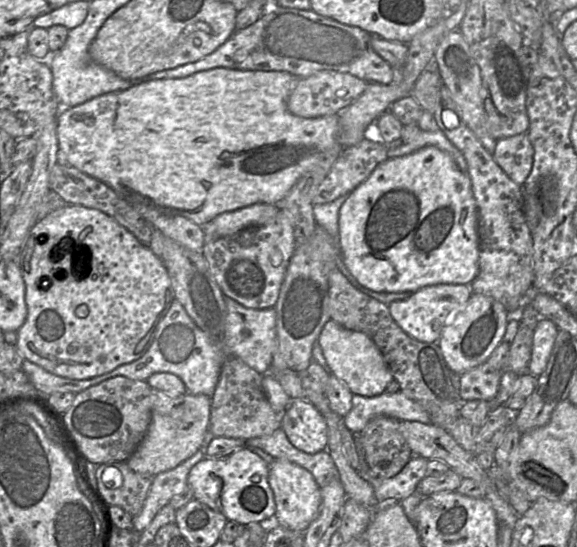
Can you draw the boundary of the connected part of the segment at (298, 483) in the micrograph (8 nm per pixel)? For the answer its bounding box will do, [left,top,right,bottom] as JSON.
[268,459,320,531]

